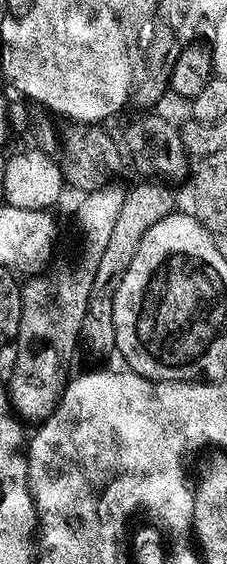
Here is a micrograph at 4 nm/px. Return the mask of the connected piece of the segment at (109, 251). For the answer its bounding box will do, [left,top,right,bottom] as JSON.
[80,183,174,353]

